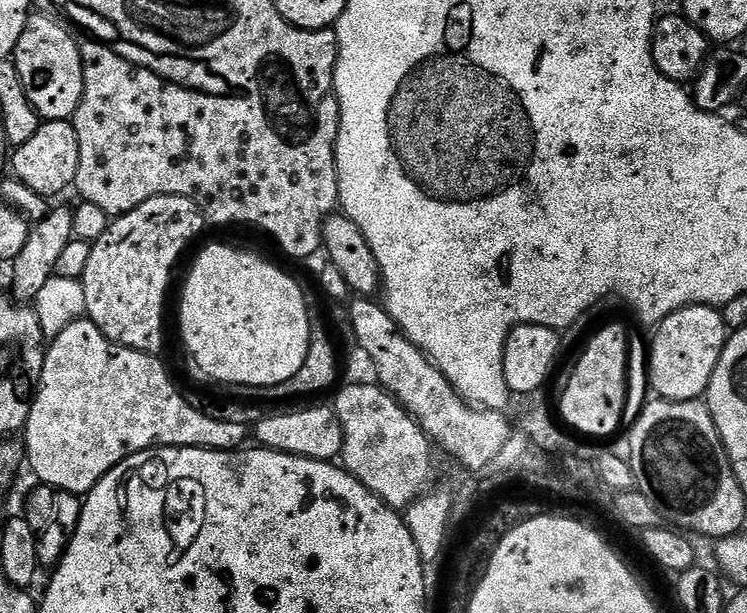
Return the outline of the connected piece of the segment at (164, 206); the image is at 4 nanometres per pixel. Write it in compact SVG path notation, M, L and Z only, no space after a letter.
M155 196L150 202L142 202L124 216L115 217L109 223L106 234L98 238L90 250L90 262L86 262L83 286L86 294L86 316L102 330L110 342L124 348L145 352L147 356L159 357L164 348L164 299L168 296L168 283L180 255L188 243L206 228L203 212L190 198L181 196Z

